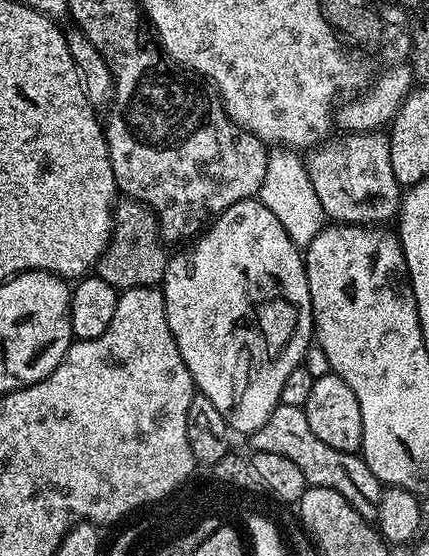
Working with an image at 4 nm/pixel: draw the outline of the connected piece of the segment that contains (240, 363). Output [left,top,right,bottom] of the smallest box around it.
[161,197,315,436]

